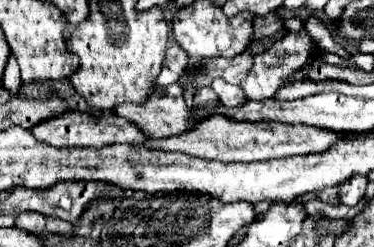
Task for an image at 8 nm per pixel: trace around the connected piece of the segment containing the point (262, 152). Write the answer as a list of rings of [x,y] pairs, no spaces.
[[[215,113],[183,135],[169,137],[163,141],[145,141],[149,149],[163,151],[181,151],[195,157],[217,159],[217,161],[269,161],[279,157],[293,155],[309,155],[309,153],[325,153],[325,149],[333,147],[341,141],[345,133],[337,133],[331,129],[319,129],[309,125],[287,125],[287,123],[269,123],[269,121],[229,121],[229,117]]]

